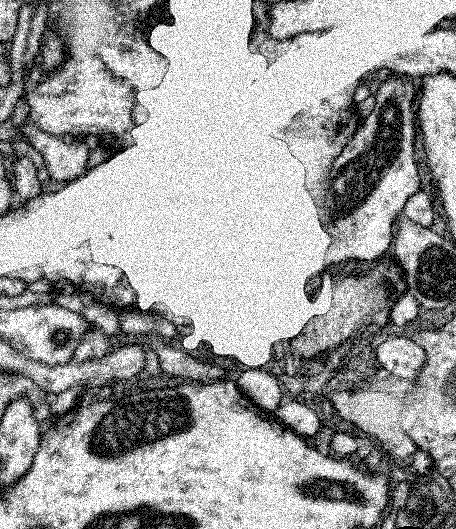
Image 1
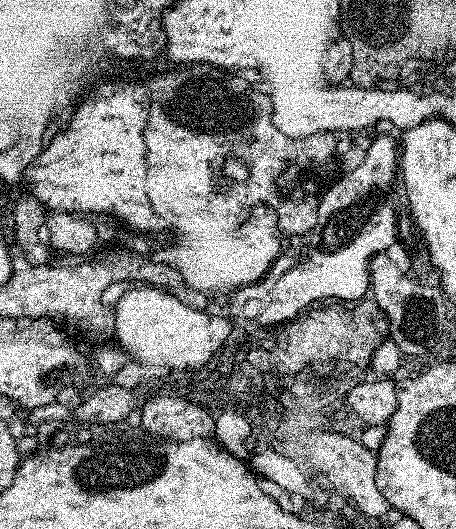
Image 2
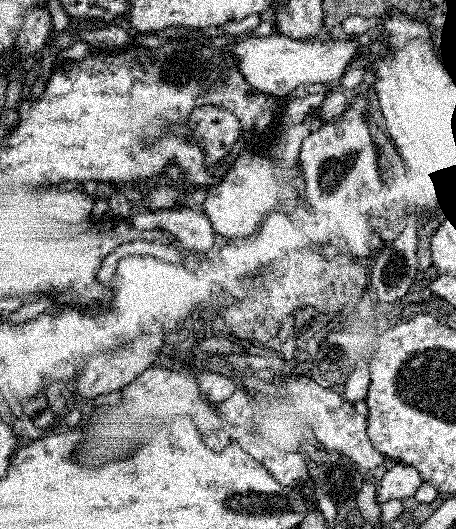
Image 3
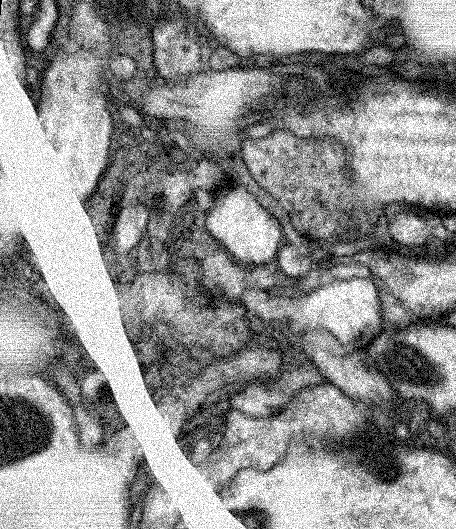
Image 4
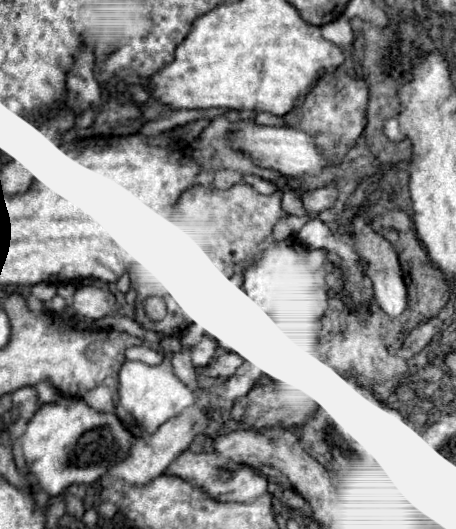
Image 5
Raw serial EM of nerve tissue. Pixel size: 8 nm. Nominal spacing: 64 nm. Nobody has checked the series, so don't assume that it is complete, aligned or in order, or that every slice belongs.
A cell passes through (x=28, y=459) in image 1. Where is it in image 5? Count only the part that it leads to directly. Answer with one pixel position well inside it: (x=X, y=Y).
(x=10, y=516)

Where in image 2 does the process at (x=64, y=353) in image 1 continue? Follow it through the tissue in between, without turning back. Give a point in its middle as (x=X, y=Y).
(x=29, y=371)

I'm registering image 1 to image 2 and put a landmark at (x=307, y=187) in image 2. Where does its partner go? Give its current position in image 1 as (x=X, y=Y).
(x=319, y=139)

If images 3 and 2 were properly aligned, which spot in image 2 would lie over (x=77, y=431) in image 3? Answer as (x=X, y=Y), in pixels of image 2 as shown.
(x=88, y=449)

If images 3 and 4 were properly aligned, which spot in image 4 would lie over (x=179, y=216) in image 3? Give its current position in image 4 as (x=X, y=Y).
(x=309, y=245)

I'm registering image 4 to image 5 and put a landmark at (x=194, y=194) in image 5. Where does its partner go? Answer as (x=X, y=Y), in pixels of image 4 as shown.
(x=332, y=144)

